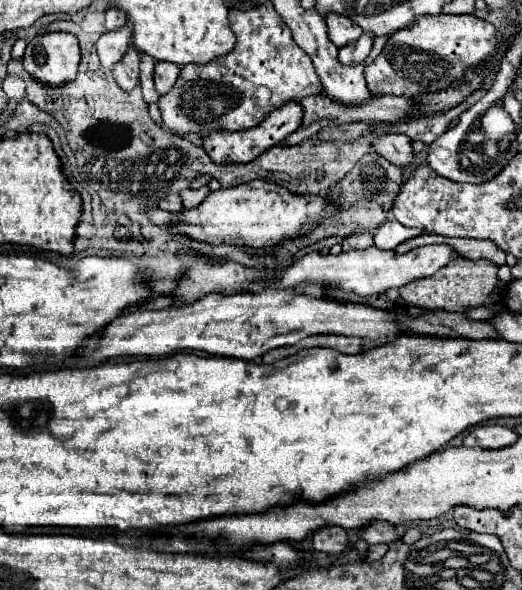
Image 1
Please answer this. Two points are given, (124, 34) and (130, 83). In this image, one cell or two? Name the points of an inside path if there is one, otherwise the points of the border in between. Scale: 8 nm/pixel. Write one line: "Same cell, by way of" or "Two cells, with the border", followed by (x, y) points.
Two cells, with the border (112, 71), (113, 68), (117, 65), (117, 62), (119, 62), (119, 60), (123, 58), (123, 56), (127, 53), (127, 50), (130, 47)

